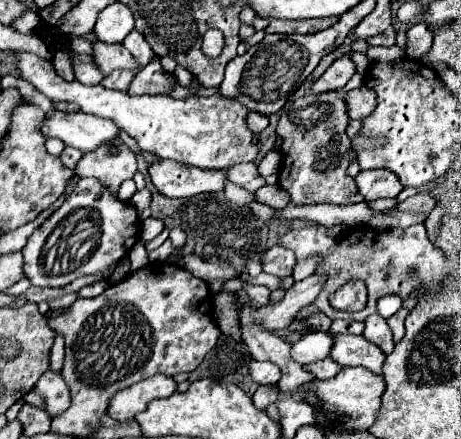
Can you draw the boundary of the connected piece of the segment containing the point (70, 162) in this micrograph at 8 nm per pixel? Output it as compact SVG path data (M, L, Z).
M66 146L60 155L60 159L65 166L73 170L75 174L75 166L77 162L81 159L82 152L76 148Z

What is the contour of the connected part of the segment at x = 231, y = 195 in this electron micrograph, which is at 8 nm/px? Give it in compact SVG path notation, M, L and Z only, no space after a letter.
M227 180L227 184L225 184L225 196L227 196L227 200L231 200L231 202L235 202L235 204L239 204L239 206L245 206L249 200L255 200L253 194L249 194L247 190L235 186L235 184L229 182L229 180Z

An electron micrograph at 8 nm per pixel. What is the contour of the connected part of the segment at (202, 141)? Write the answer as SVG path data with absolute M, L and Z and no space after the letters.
M17 52L19 72L23 80L31 82L49 100L75 102L83 112L109 118L121 130L125 130L143 152L151 152L157 158L175 160L187 166L197 166L203 170L227 170L239 162L253 162L259 154L259 138L247 126L247 114L243 104L225 96L209 98L183 98L175 100L171 96L127 96L127 92L107 90L101 84L85 86L77 80L65 82L53 70L53 64L39 60L31 52Z

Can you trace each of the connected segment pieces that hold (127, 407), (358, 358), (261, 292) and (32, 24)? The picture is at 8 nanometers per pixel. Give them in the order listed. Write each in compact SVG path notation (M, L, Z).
M155 374L153 378L141 380L129 388L119 390L111 400L107 414L117 422L133 420L137 412L143 412L143 408L155 400L155 398L167 398L177 390L177 384L173 378Z
M333 334L331 358L341 366L363 366L375 374L381 374L385 362L385 354L375 344L349 334Z
M251 282L243 284L243 292L249 296L251 302L255 304L269 304L269 288L267 286L257 286Z
M23 12L19 18L15 18L13 22L11 22L11 28L13 30L17 30L17 32L21 32L21 34L35 34L37 32L37 28L39 28L39 16L37 16L37 12Z

